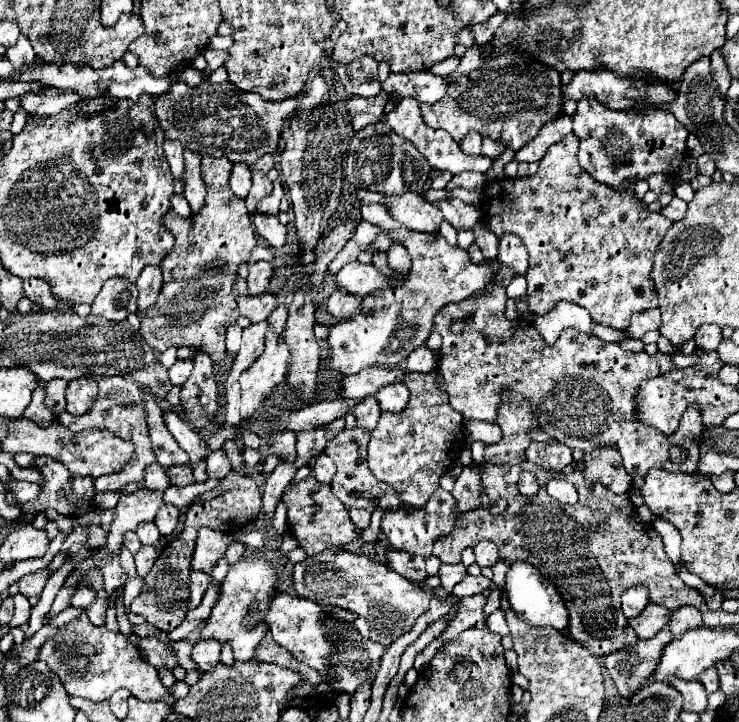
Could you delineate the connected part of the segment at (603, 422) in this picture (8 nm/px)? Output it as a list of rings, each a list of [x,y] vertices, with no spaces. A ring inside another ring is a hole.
[[[503,266],[495,276],[499,286],[483,296],[449,304],[445,310],[437,312],[435,330],[443,336],[437,370],[445,378],[451,408],[461,412],[465,420],[495,422],[499,406],[503,404],[503,392],[519,392],[539,418],[539,428],[571,450],[593,452],[593,448],[609,444],[621,452],[623,466],[631,478],[645,478],[645,472],[653,466],[693,474],[697,470],[697,436],[703,430],[697,404],[687,408],[677,434],[665,436],[637,420],[637,402],[633,400],[643,380],[677,368],[673,356],[663,352],[627,352],[617,342],[603,342],[595,336],[579,334],[573,328],[565,330],[553,346],[547,346],[531,320],[505,318],[505,286],[511,278],[513,270]],[[461,318],[467,318],[461,334],[445,330],[453,320]],[[673,444],[687,448],[687,462],[675,466],[669,460],[667,452]]]

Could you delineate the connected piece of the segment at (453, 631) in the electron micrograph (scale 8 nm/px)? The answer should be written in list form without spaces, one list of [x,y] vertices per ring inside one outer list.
[[[483,594],[469,596],[469,598],[459,598],[455,616],[451,618],[449,626],[439,634],[439,638],[443,638],[443,644],[447,644],[449,640],[455,640],[467,628],[479,626],[483,622],[483,606],[485,606],[485,596]]]

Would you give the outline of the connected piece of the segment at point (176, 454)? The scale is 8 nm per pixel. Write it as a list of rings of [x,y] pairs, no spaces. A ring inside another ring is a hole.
[[[145,392],[145,410],[147,410],[147,424],[149,424],[149,434],[151,434],[153,452],[157,456],[157,462],[163,468],[189,466],[189,456],[185,456],[181,446],[173,440],[173,436],[165,428],[163,410],[155,402],[155,396],[151,392]]]

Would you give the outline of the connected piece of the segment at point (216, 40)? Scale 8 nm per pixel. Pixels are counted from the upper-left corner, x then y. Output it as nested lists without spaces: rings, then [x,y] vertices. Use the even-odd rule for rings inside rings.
[[[216,35],[209,42],[209,46],[211,49],[216,51],[225,51],[228,50],[233,44],[233,39],[231,36],[219,36]]]

